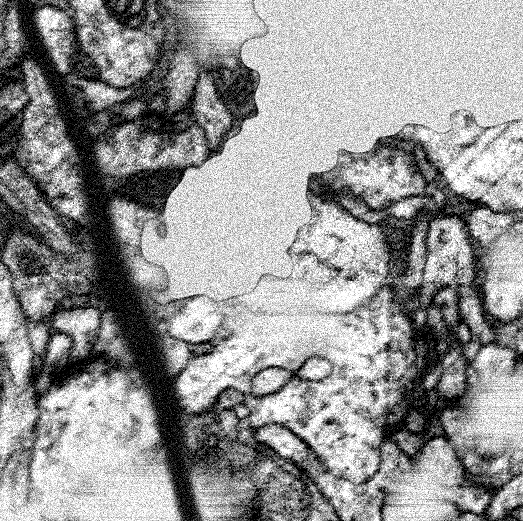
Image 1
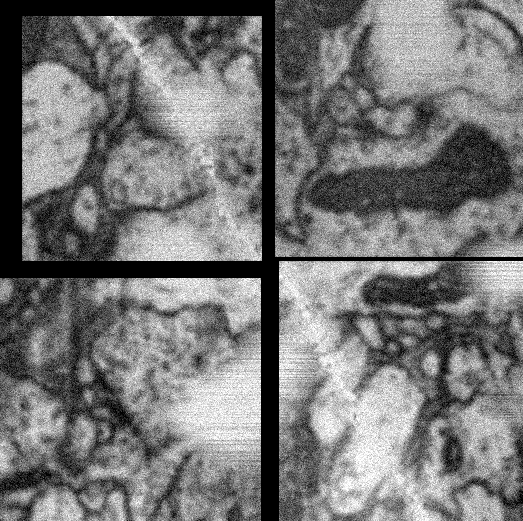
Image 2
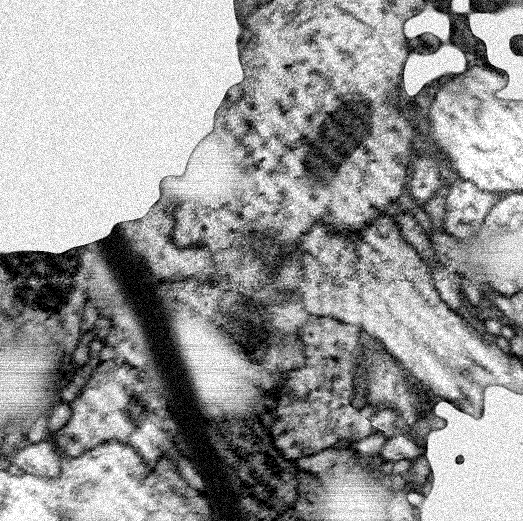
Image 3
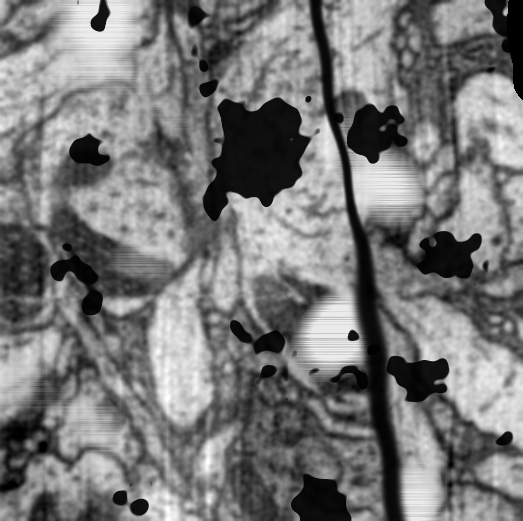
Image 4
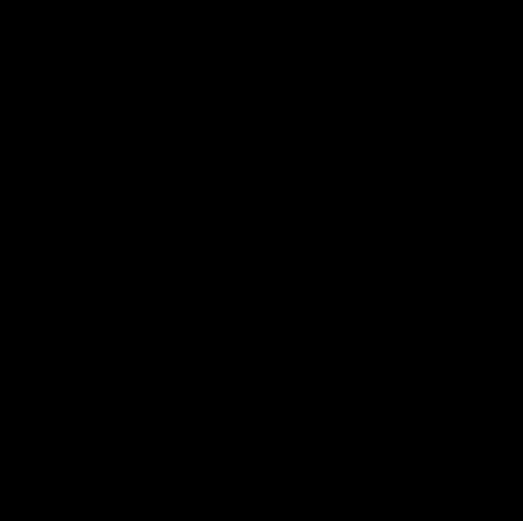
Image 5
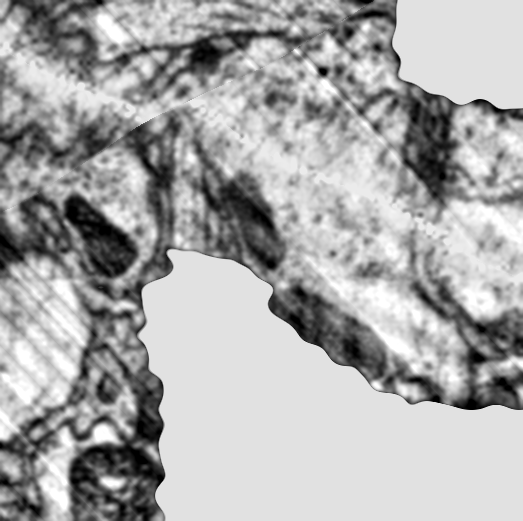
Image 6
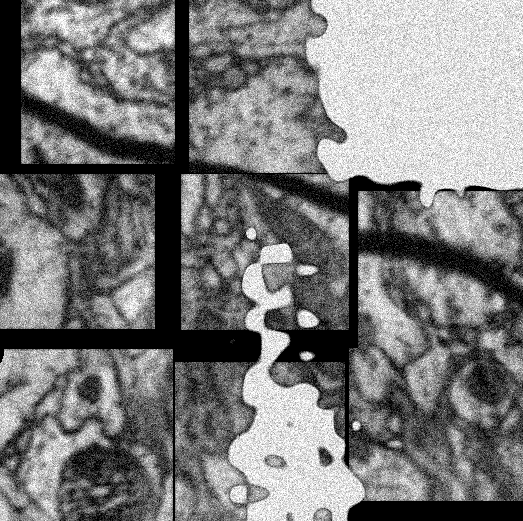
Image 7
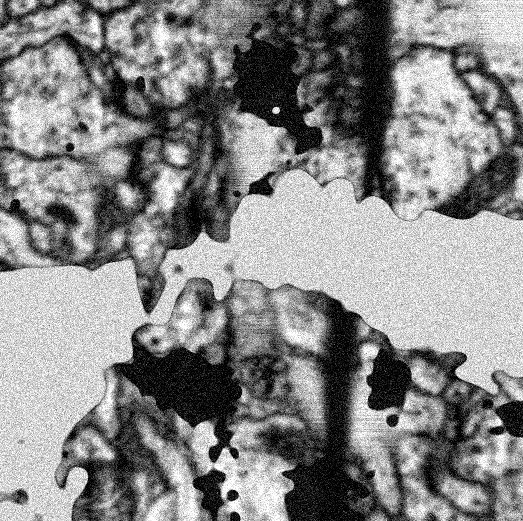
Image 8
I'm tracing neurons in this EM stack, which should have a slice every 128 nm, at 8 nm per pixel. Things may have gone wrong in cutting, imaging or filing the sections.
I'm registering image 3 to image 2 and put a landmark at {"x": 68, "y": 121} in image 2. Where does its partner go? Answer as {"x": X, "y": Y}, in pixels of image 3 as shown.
{"x": 447, "y": 126}

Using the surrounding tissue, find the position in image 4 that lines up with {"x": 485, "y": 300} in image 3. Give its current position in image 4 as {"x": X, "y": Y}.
{"x": 484, "y": 290}

